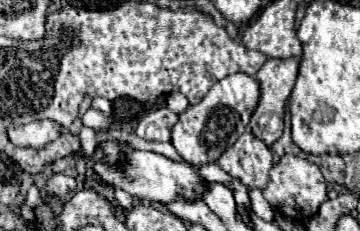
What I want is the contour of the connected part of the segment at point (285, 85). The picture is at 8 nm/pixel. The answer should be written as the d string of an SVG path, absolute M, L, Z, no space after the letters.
M268 58L266 64L256 74L256 78L260 80L260 86L262 86L262 96L260 96L260 104L258 104L256 112L252 114L252 120L246 130L252 132L254 136L260 136L268 146L272 146L274 140L278 140L282 136L284 106L286 106L286 100L294 88L294 82L298 76L298 64L300 64L300 58L286 58L286 60Z

